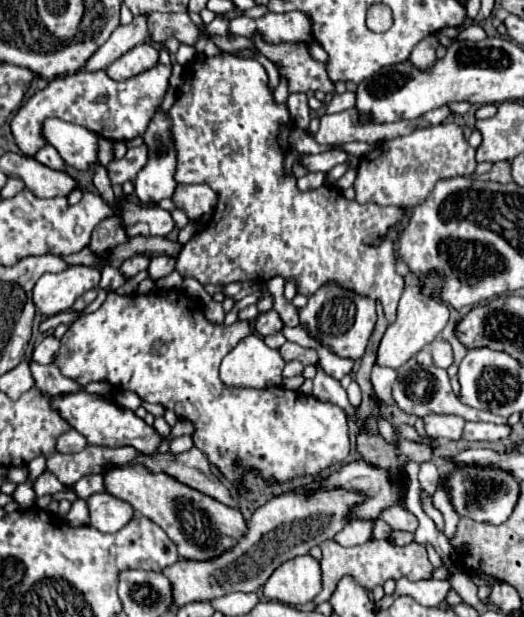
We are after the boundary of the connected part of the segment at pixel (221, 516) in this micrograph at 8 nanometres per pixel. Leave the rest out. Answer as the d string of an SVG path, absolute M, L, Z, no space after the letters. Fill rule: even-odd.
M127 464L105 472L105 488L115 498L129 502L139 514L159 524L183 558L209 560L237 544L245 534L245 520L237 508L225 506L167 474L151 474L139 464Z

